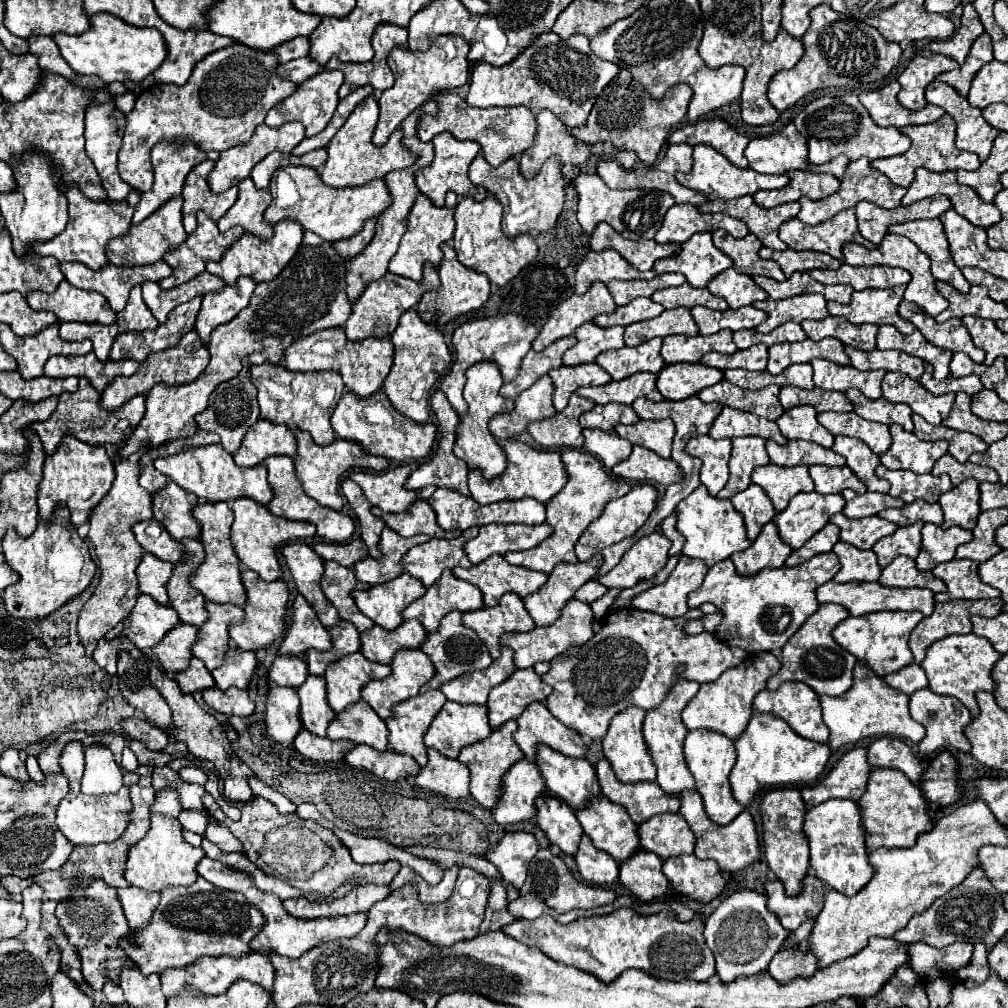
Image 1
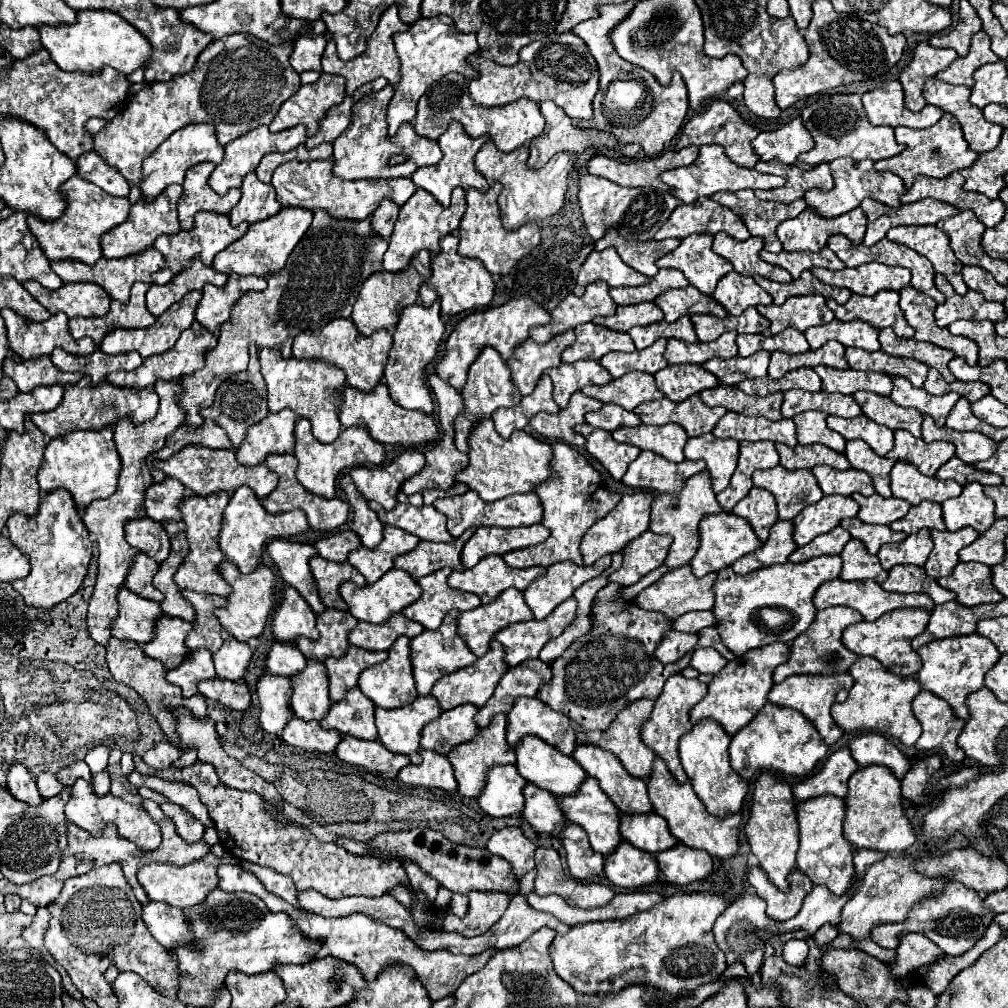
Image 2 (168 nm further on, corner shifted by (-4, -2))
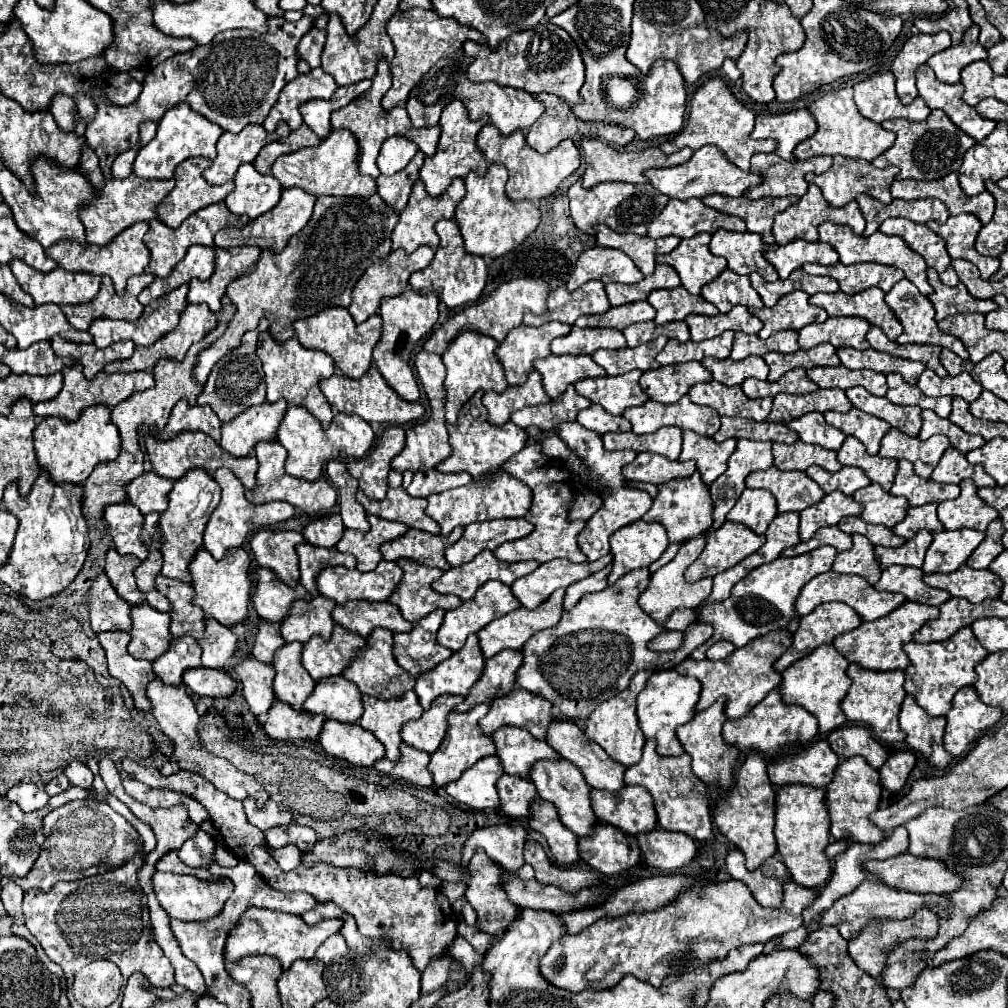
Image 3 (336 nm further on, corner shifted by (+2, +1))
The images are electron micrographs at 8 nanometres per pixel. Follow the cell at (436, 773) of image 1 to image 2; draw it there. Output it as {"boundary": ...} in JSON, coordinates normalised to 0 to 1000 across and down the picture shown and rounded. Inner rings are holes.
{"boundary":[[[418,744],[420,758],[416,760],[402,760],[396,766],[396,772],[402,778],[410,780],[422,780],[422,782],[438,782],[443,786],[453,784],[453,772],[449,766],[449,760],[443,750],[438,750],[430,744]]]}

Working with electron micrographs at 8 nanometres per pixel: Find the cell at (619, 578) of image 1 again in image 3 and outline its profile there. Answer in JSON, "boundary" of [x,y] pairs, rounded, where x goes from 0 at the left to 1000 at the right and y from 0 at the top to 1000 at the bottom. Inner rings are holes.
{"boundary":[[[634,515],[620,525],[616,523],[606,531],[608,564],[604,568],[604,578],[610,578],[616,570],[628,564],[644,563],[660,549],[662,541],[662,529],[654,519],[640,519]]]}

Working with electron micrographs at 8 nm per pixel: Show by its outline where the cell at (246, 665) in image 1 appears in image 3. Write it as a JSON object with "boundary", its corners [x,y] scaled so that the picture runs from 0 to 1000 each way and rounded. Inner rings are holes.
{"boundary":[[[203,612],[203,630],[201,634],[197,634],[197,640],[201,644],[199,648],[201,660],[221,664],[223,656],[235,644],[235,632],[229,628],[227,622],[215,618],[211,612]]]}

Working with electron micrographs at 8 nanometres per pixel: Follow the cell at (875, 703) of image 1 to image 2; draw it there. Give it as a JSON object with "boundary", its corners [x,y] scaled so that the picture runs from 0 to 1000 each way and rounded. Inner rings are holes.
{"boundary":[[[852,653],[844,661],[844,671],[848,675],[842,685],[842,692],[834,698],[824,700],[824,710],[836,726],[862,724],[872,728],[882,728],[896,736],[898,740],[906,740],[914,730],[912,714],[906,708],[906,692],[912,688],[914,679],[908,673],[896,673],[880,667],[868,653]]]}

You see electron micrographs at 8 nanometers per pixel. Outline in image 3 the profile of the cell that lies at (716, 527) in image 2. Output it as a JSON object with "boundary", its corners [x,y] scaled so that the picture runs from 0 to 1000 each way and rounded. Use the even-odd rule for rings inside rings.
{"boundary":[[[719,517],[715,525],[703,529],[697,549],[680,566],[680,576],[689,578],[699,572],[709,572],[749,549],[757,539],[759,531],[751,531],[739,521]]]}

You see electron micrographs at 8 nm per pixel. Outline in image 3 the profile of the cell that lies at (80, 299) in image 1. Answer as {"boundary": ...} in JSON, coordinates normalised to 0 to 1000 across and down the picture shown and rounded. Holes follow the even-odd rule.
{"boundary":[[[19,257],[11,261],[17,279],[35,297],[35,303],[84,301],[90,299],[96,293],[96,287],[100,285],[100,275],[92,271],[70,271],[63,265],[55,265],[49,271],[41,271]]]}

